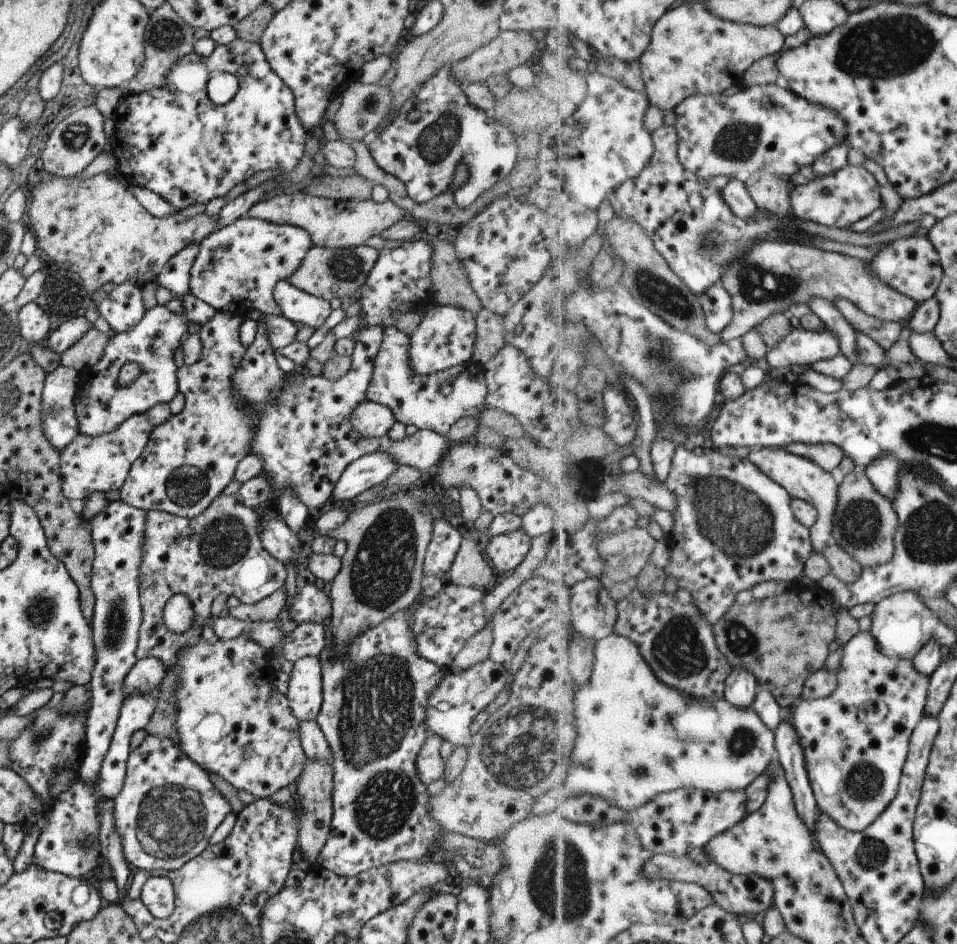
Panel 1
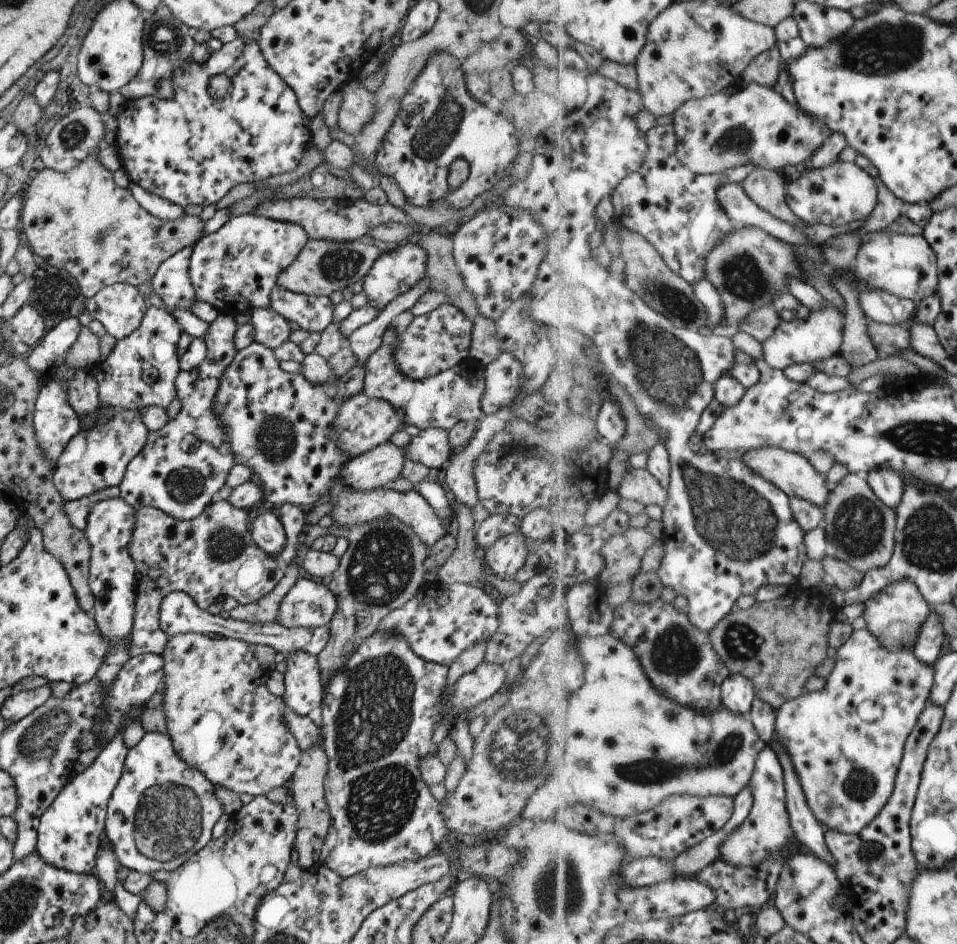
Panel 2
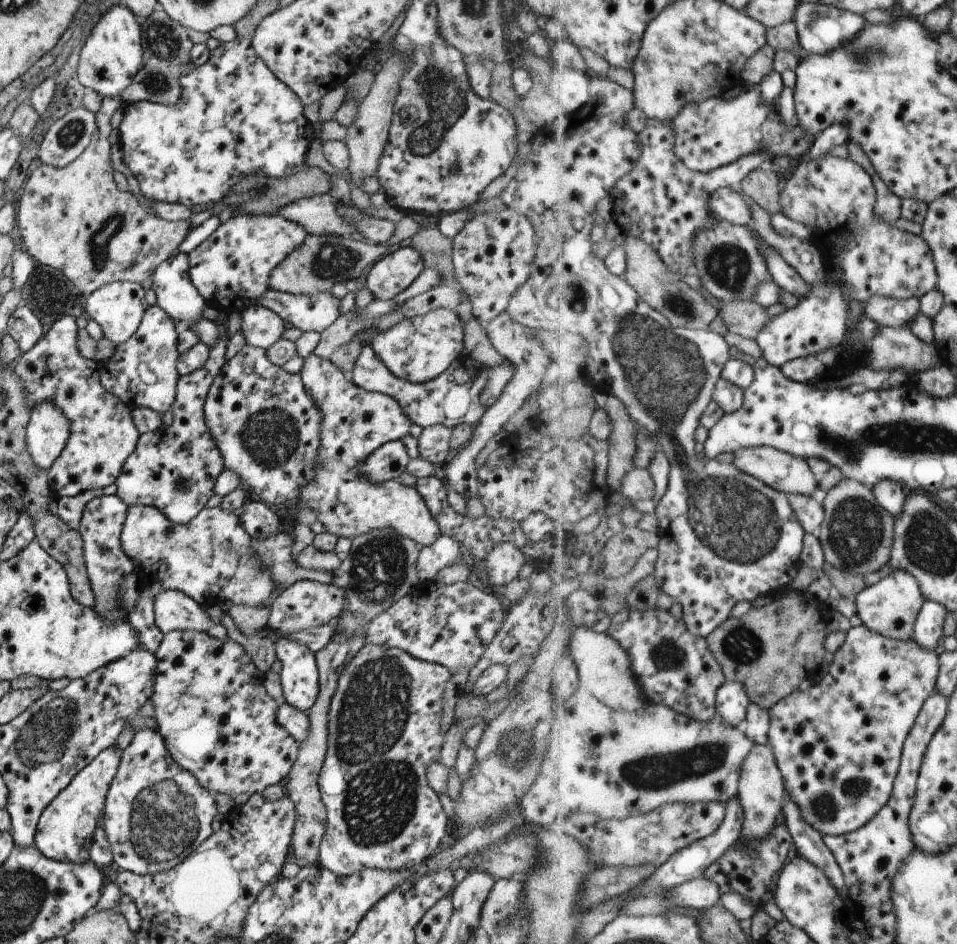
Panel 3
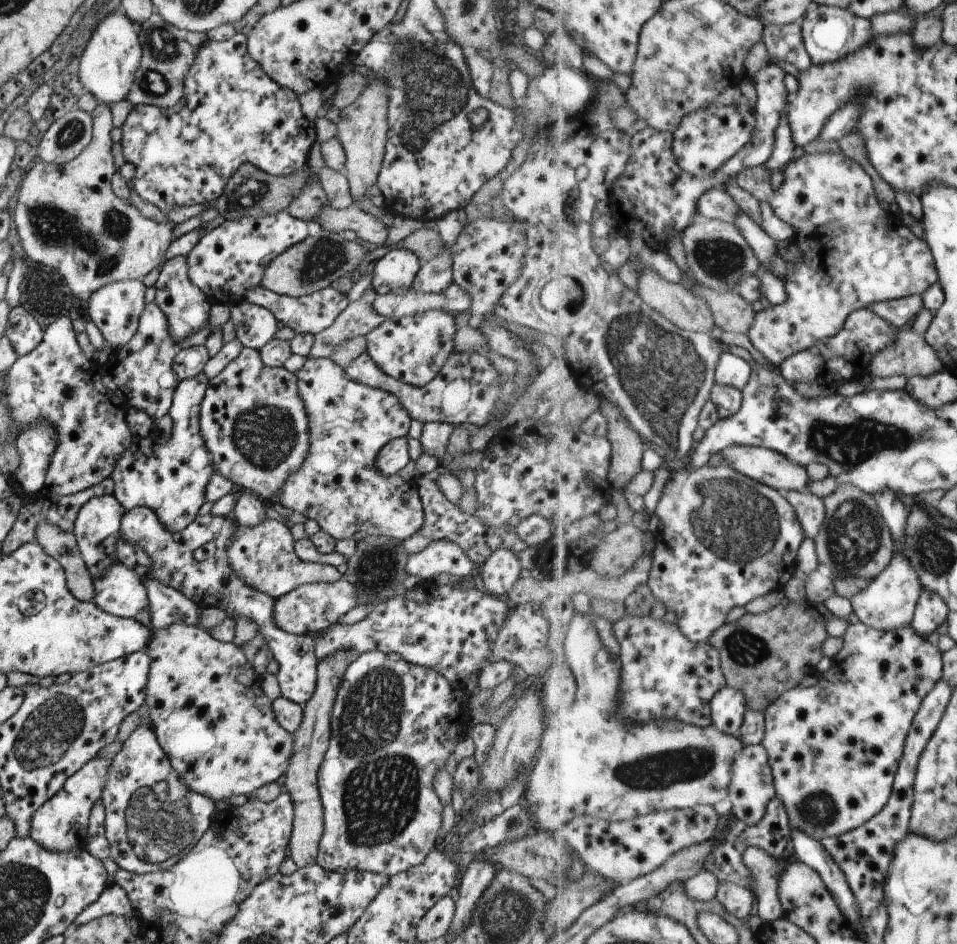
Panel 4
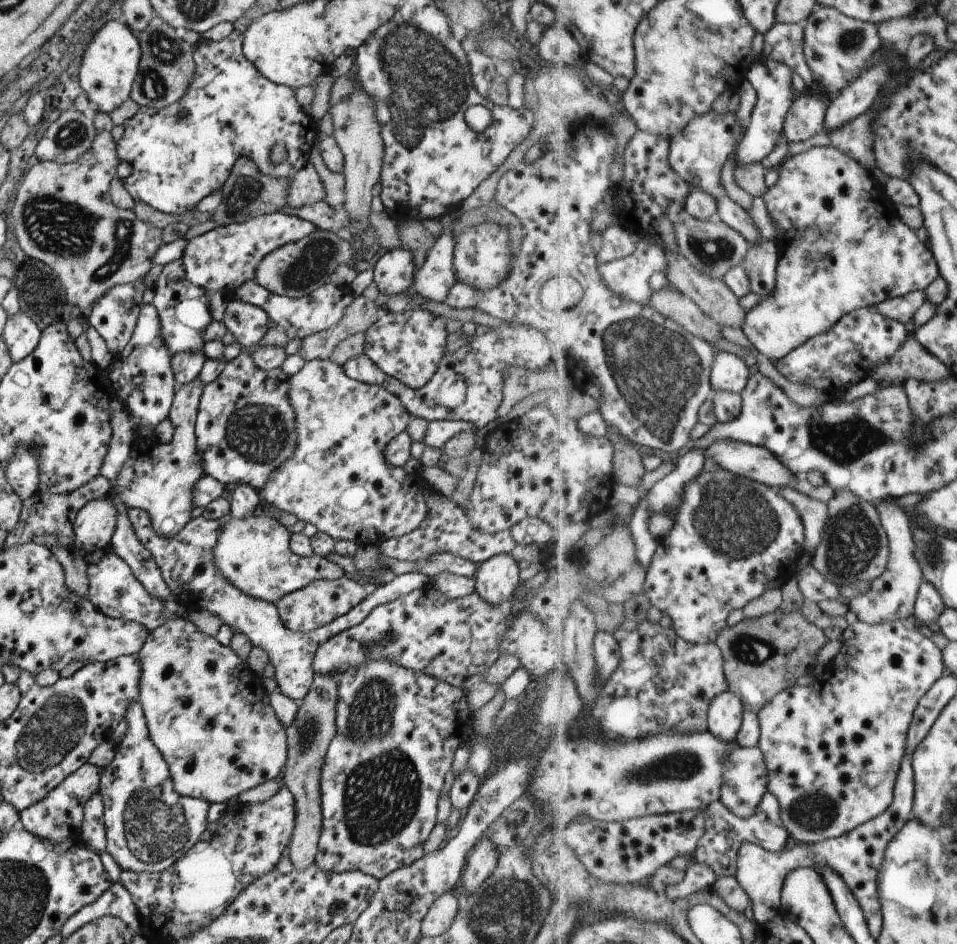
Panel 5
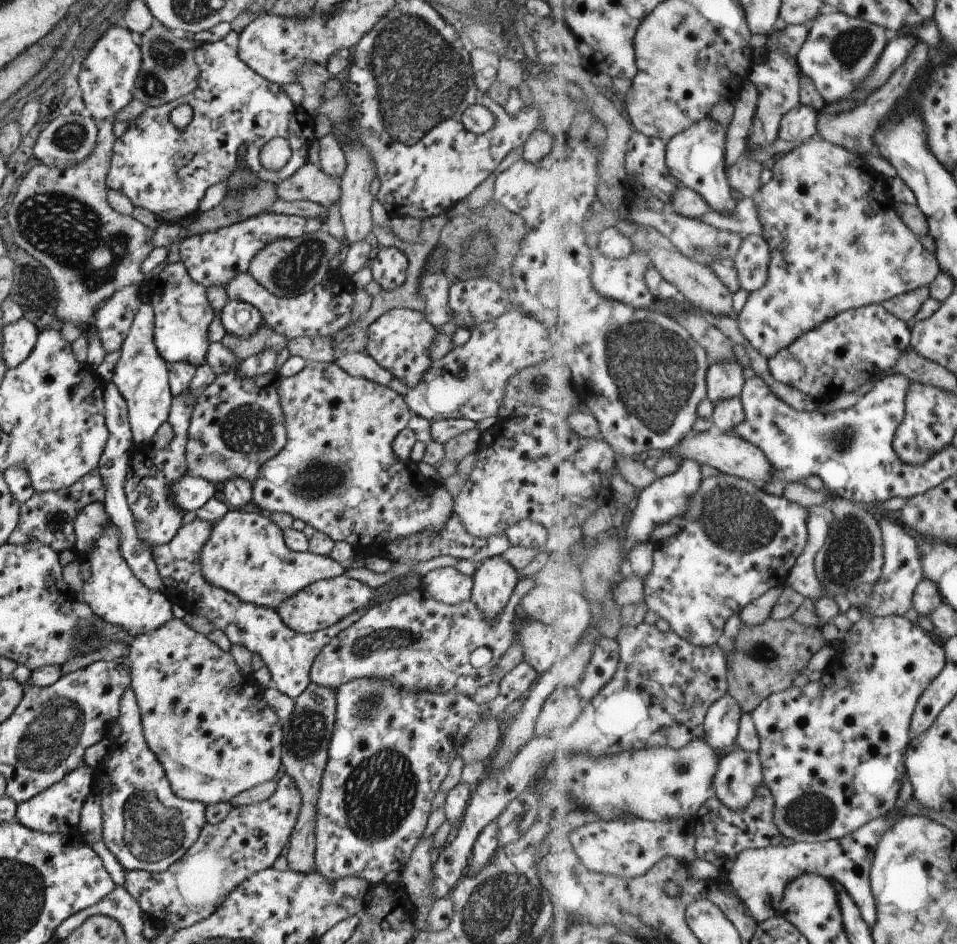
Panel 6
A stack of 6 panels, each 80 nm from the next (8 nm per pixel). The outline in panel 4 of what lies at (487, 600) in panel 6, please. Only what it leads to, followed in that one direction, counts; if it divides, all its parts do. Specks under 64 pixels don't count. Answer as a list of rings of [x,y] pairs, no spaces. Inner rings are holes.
[[[508,548],[494,550],[483,562],[477,586],[484,592],[503,594],[522,572],[518,556]]]

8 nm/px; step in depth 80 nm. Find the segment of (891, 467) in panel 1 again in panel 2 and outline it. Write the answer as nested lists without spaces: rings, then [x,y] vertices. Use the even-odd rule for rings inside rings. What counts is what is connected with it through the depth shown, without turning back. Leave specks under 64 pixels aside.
[[[881,467],[872,470],[866,477],[875,494],[878,494],[887,506],[895,509],[901,502],[905,486],[897,471],[889,467]]]

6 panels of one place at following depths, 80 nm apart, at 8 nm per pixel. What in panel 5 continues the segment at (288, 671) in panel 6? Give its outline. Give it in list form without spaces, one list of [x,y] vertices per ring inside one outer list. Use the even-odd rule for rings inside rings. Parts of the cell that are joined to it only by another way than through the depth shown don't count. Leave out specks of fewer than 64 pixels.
[[[127,507],[126,517],[130,529],[137,540],[149,551],[160,570],[160,577],[176,594],[181,594],[185,606],[193,604],[200,609],[217,615],[222,624],[233,628],[233,633],[242,632],[251,641],[253,647],[259,647],[266,652],[269,663],[274,668],[273,678],[280,693],[293,701],[300,702],[307,694],[314,677],[312,658],[316,648],[338,632],[347,630],[361,622],[375,606],[395,600],[401,595],[408,594],[413,589],[429,585],[429,577],[420,572],[406,572],[391,577],[376,588],[369,588],[365,597],[351,610],[338,616],[329,624],[317,627],[308,633],[296,633],[287,630],[276,613],[273,603],[265,602],[248,594],[242,593],[216,569],[212,563],[212,549],[216,545],[216,538],[222,529],[223,522],[206,519],[203,516],[189,519],[187,524],[177,534],[169,538],[160,537],[150,525],[150,518],[141,509]],[[189,590],[196,591],[189,598]]]

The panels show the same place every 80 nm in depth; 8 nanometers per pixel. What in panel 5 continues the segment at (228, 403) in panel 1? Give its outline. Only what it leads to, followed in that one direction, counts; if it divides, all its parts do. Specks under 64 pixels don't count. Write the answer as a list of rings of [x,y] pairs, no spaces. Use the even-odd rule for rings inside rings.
[[[197,378],[175,389],[168,410],[168,419],[172,424],[172,437],[166,443],[159,443],[149,436],[134,436],[130,442],[130,451],[123,464],[120,464],[118,475],[114,480],[114,494],[131,509],[144,510],[150,518],[152,529],[160,536],[169,538],[177,534],[190,518],[192,492],[194,485],[205,475],[202,469],[202,458],[196,449],[194,426],[198,402],[204,384]]]

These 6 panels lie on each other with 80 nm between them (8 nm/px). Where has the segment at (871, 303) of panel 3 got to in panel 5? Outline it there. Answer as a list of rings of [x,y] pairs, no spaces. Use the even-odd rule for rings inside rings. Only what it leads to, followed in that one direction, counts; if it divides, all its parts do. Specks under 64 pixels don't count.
[[[915,291],[909,294],[887,299],[877,305],[877,308],[887,317],[912,325],[917,311],[928,301],[926,291]]]

